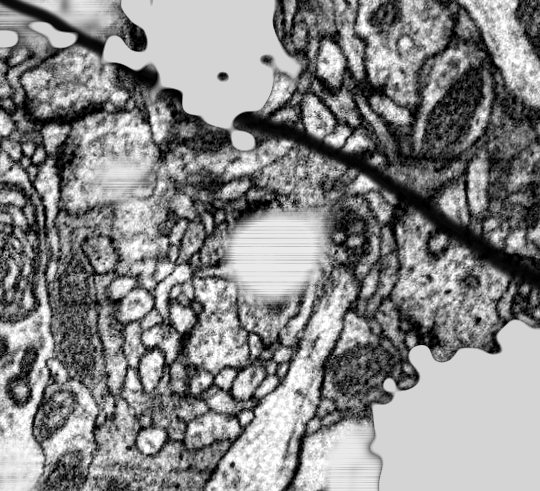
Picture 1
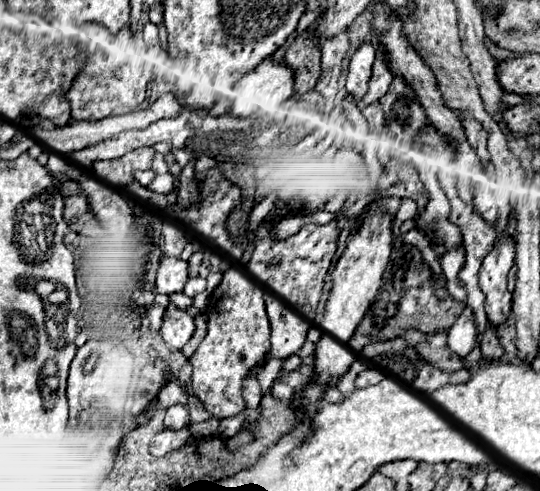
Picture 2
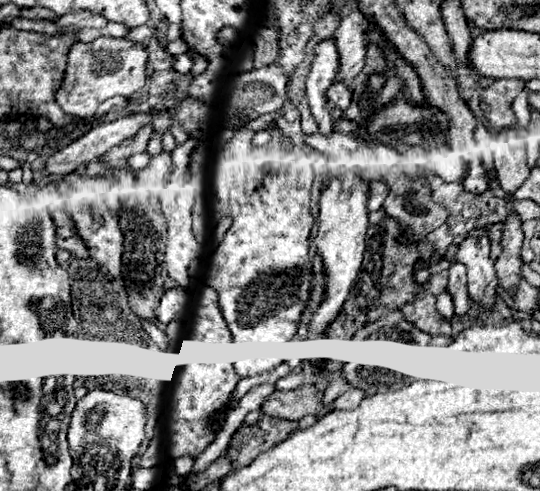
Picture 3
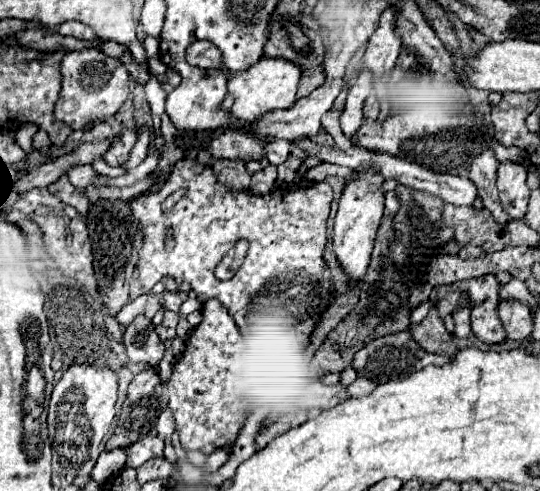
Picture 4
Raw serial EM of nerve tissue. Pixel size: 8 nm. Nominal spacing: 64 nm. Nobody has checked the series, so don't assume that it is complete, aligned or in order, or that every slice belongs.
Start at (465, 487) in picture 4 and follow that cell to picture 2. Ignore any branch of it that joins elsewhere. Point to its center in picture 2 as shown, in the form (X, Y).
(498, 485)

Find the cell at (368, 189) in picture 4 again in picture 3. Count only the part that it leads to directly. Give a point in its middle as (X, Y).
(343, 211)

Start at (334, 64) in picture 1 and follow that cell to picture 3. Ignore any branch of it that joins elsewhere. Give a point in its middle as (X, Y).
(321, 76)

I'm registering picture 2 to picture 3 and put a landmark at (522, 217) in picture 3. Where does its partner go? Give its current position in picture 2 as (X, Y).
(539, 243)

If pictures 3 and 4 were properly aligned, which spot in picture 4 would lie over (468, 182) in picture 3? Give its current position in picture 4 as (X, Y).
(469, 206)

